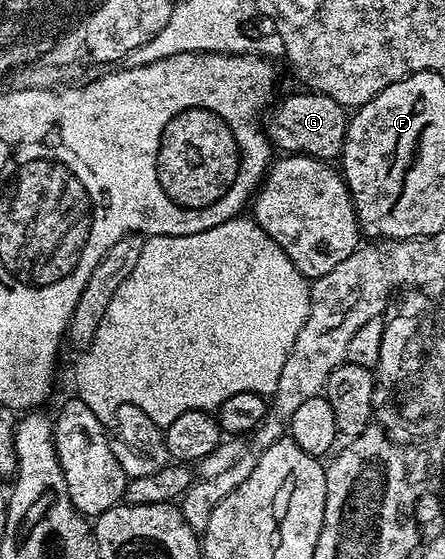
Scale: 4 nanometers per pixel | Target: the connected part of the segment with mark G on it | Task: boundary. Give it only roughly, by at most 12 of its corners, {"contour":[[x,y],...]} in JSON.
{"contour":[[322,92],[279,99],[264,131],[286,154],[341,157],[347,109]]}

